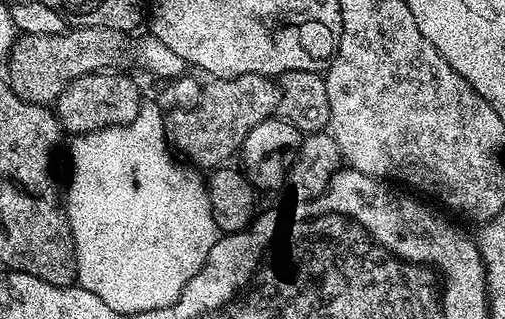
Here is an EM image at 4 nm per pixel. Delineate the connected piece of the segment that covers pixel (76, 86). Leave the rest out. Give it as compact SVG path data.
M106 70L83 74L70 81L68 86L57 95L55 115L66 133L94 132L100 128L130 124L136 118L143 103L141 92L131 77L117 71Z

